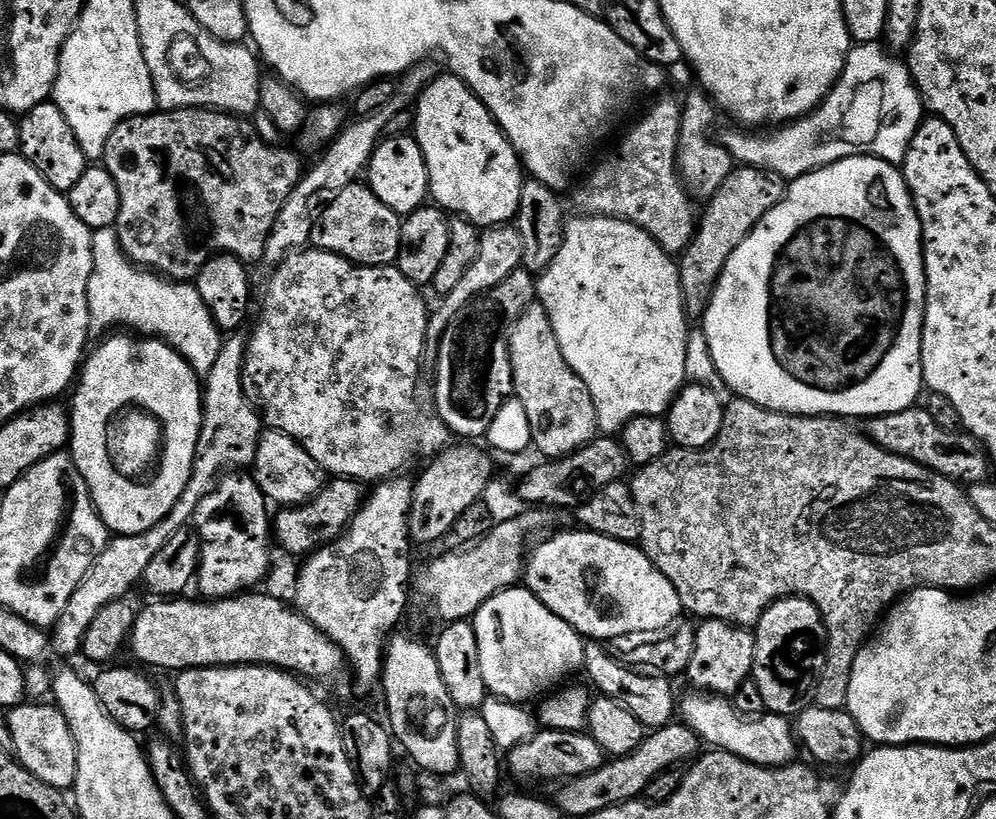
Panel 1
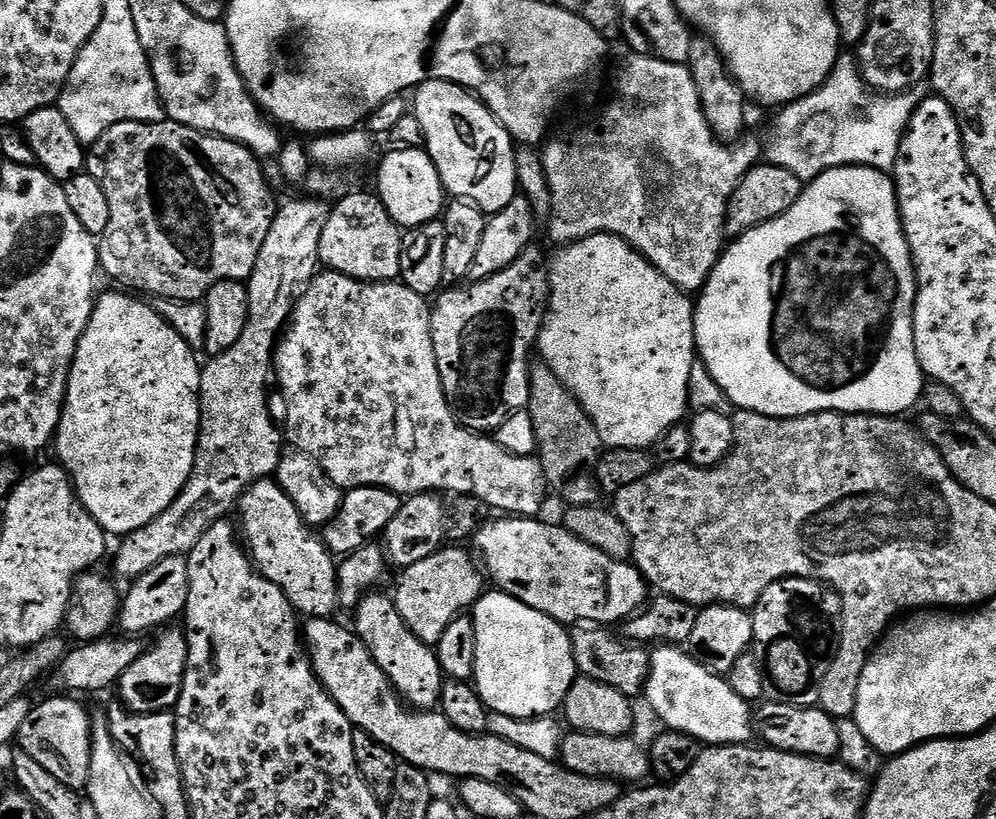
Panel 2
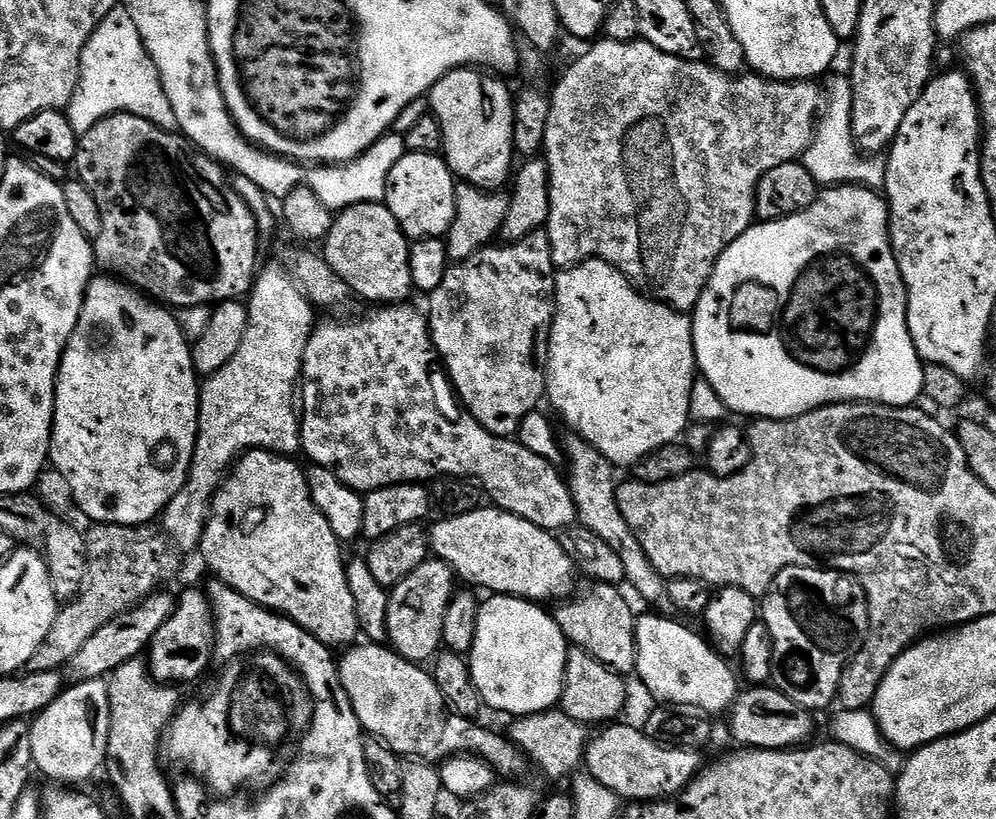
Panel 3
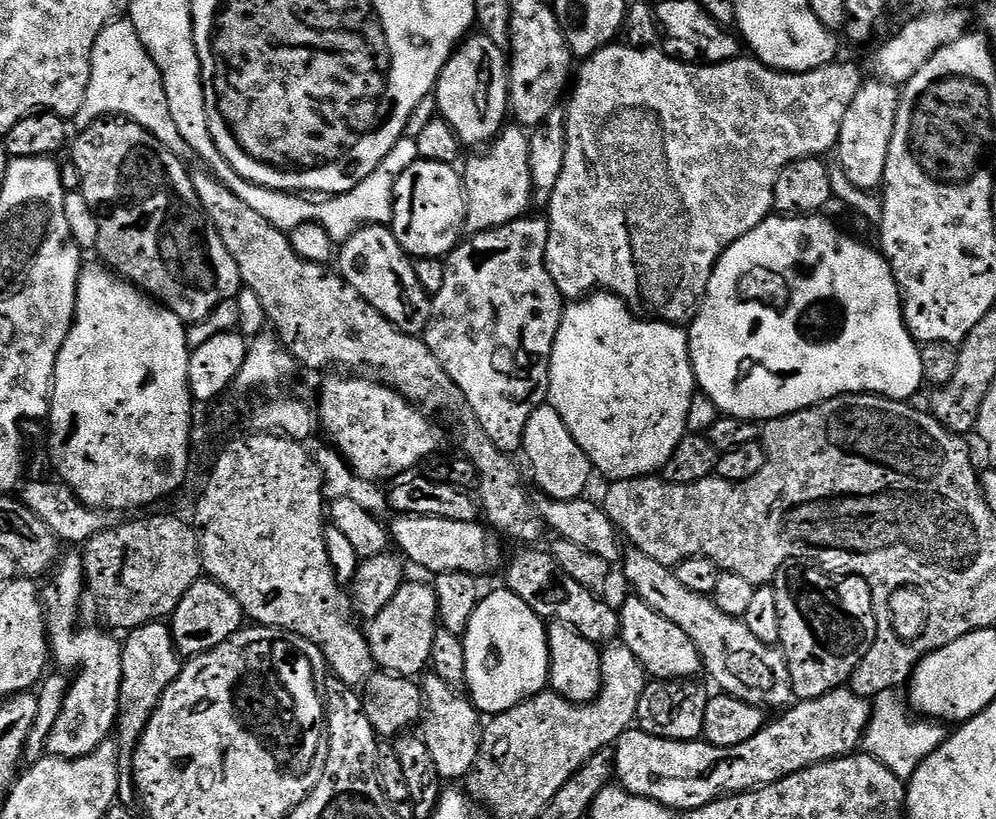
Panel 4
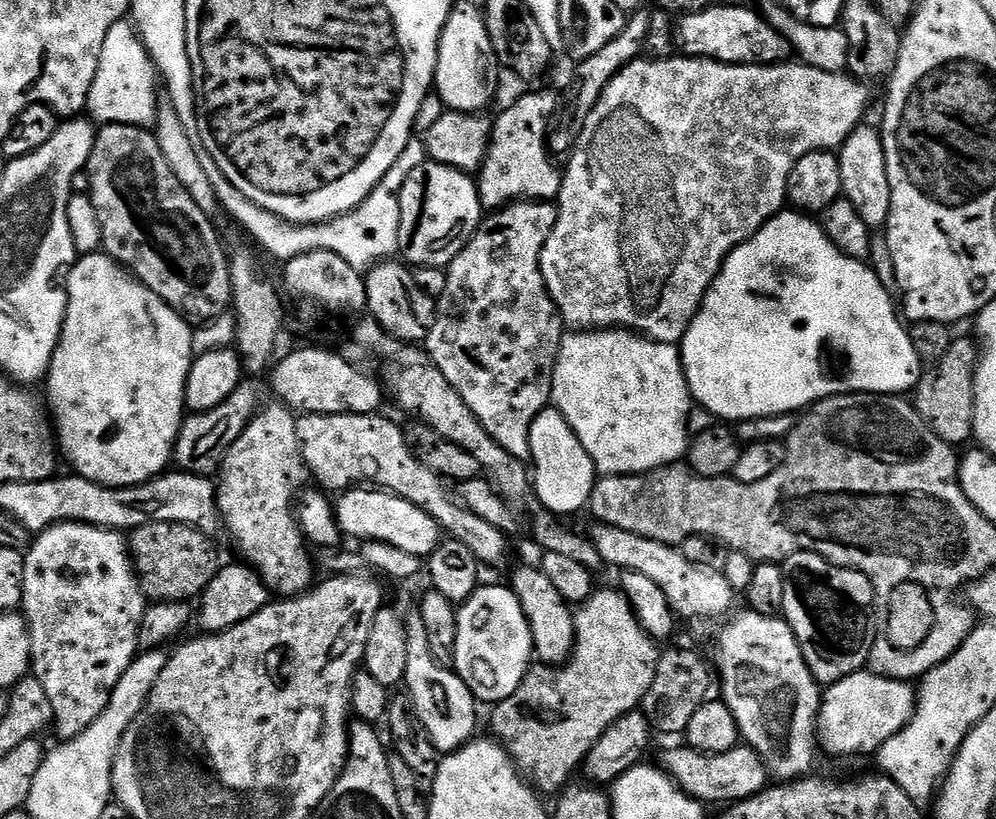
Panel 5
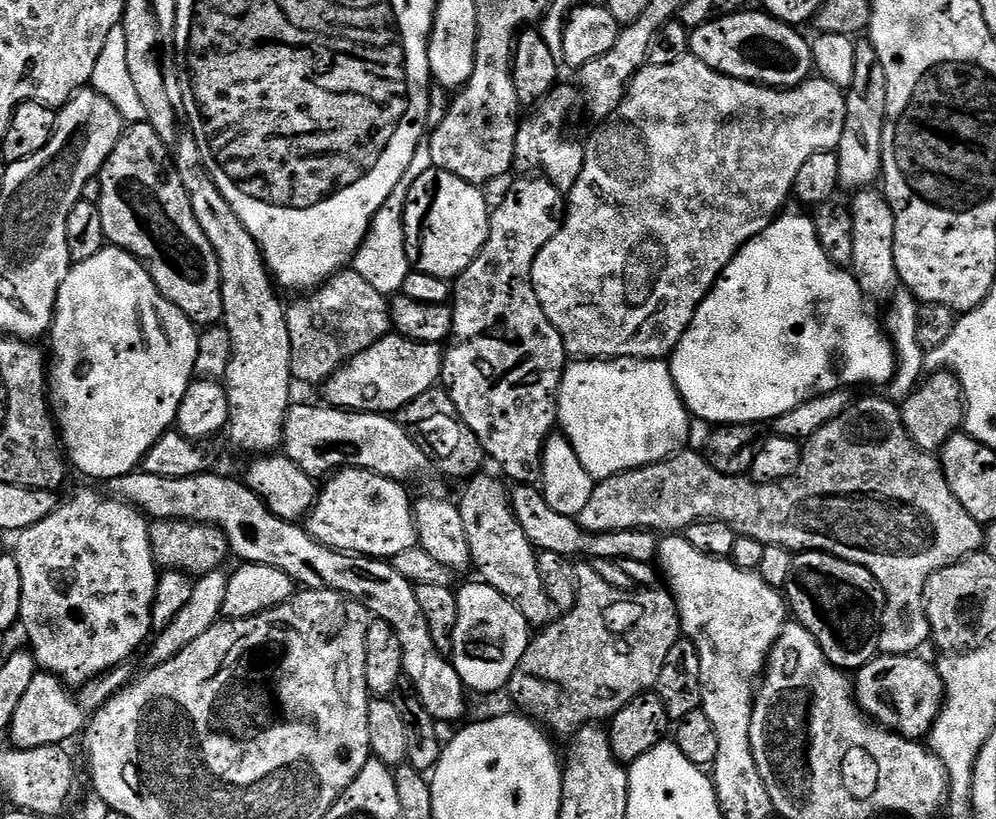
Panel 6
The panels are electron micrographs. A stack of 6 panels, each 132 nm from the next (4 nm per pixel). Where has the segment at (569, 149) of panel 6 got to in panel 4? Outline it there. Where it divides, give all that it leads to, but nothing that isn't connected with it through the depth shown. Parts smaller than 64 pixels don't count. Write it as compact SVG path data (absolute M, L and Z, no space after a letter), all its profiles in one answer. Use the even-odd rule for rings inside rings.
M508 126L483 149L481 156L463 161L464 231L468 234L494 230L520 220L533 207L532 179L530 178L529 133L519 126ZM512 127L512 128L511 128Z

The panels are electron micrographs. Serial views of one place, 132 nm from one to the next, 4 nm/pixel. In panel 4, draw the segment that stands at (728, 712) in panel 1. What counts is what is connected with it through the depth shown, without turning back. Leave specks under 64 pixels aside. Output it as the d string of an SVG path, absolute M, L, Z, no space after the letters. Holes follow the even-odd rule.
M635 594L629 595L629 600L624 605L619 605L620 634L619 639L642 662L645 673L657 680L678 680L681 678L696 678L701 675L702 665L700 655L686 638L686 630L678 630L674 622L662 618L650 606L646 606Z

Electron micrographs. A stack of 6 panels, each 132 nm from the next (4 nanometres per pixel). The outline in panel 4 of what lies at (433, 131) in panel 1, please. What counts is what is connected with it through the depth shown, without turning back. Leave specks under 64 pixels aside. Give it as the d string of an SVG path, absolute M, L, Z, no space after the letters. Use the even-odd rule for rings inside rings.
M472 34L467 37L452 53L452 57L446 62L446 66L440 71L440 77L436 79L434 95L439 115L454 130L454 134L460 139L461 145L480 144L487 146L500 135L505 127L506 117L509 115L508 107L508 66L505 49L494 46L490 38L482 34Z

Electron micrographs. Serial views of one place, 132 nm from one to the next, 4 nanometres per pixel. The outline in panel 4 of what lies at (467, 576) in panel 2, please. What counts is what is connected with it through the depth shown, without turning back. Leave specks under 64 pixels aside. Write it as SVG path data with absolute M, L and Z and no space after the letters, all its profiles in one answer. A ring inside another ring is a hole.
M409 579L405 582L398 594L394 594L394 598L382 606L382 614L366 624L370 654L377 669L391 672L394 676L419 677L429 667L439 619L435 587L431 583L423 584L420 580Z

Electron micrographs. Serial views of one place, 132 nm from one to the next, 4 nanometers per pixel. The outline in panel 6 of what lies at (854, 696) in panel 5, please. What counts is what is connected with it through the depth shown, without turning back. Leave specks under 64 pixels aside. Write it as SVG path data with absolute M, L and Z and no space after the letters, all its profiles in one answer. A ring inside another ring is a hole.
M878 654L868 664L863 664L854 676L854 695L856 703L864 711L869 720L889 728L908 740L923 741L931 733L932 727L940 717L944 705L944 683L940 677L939 667L928 660L923 660L923 655L910 656L885 656Z

